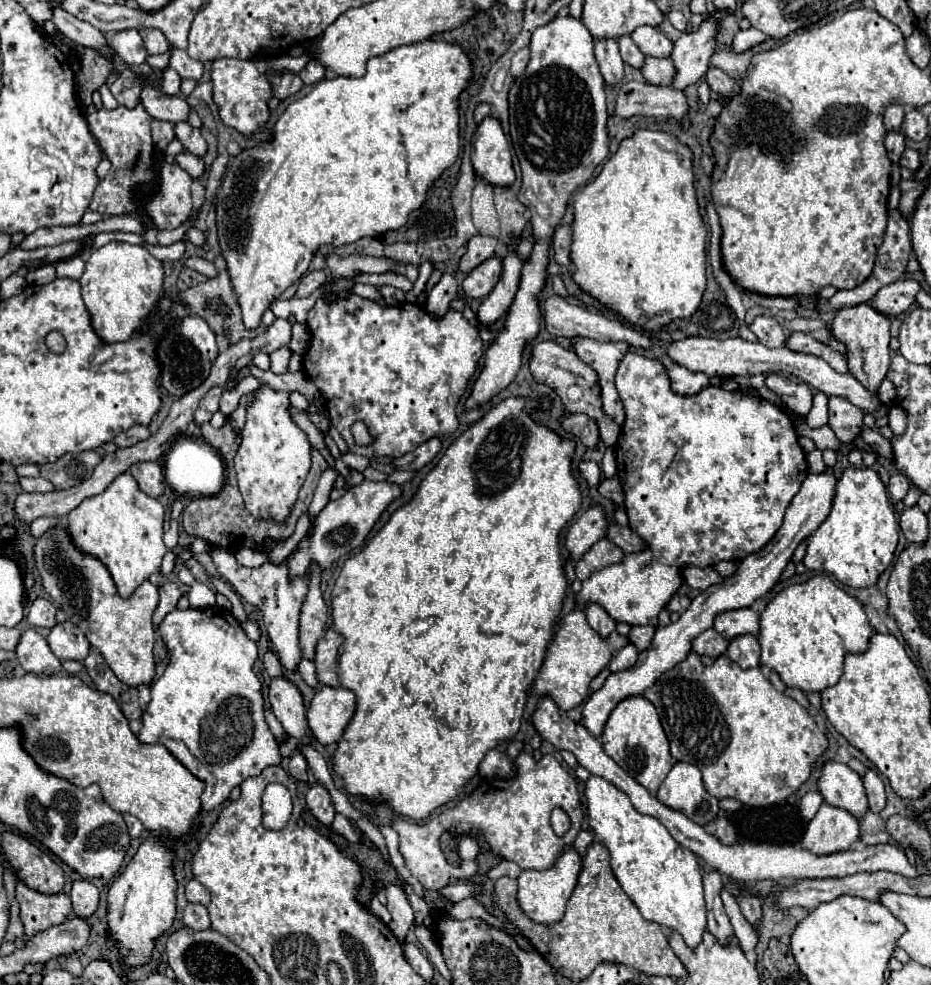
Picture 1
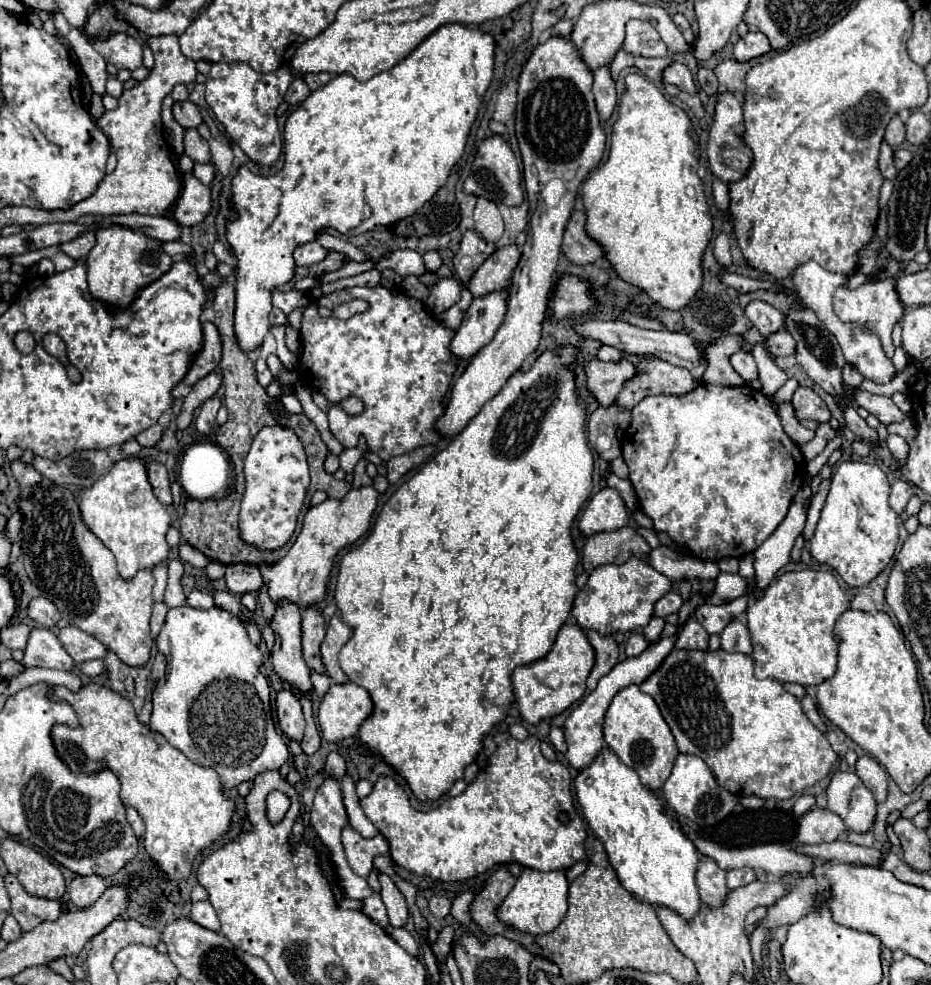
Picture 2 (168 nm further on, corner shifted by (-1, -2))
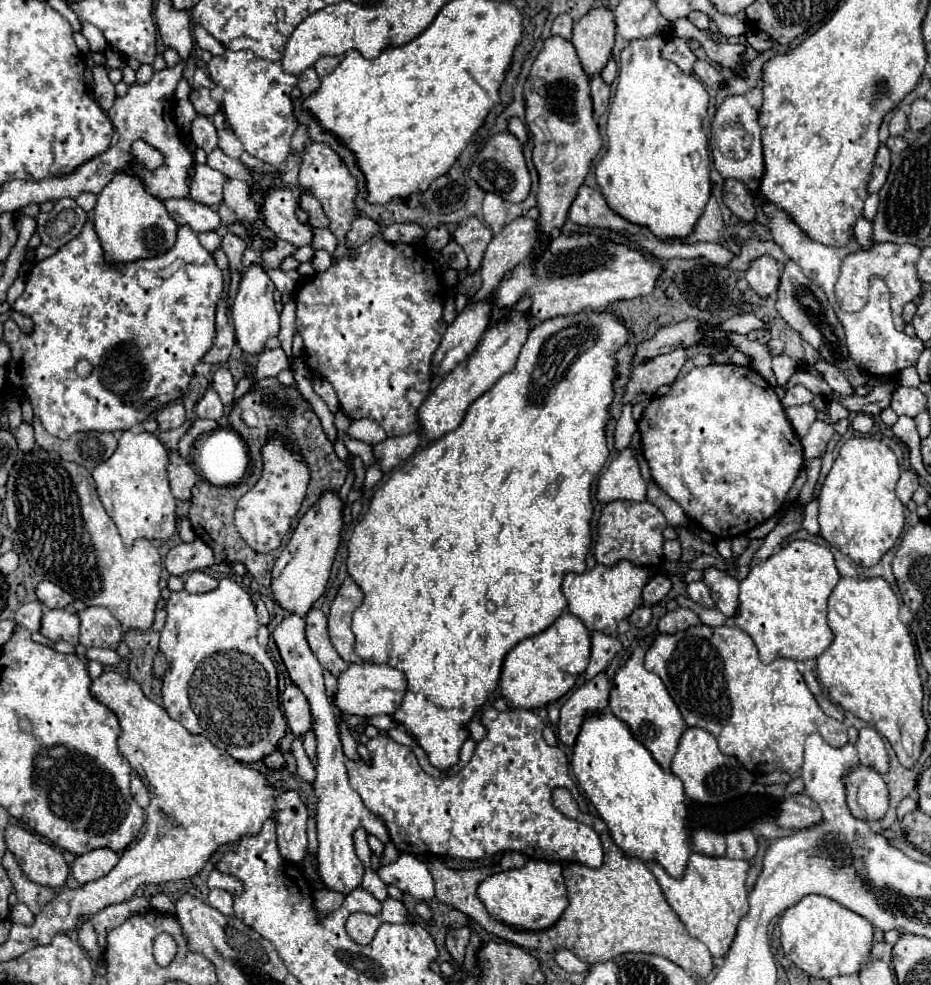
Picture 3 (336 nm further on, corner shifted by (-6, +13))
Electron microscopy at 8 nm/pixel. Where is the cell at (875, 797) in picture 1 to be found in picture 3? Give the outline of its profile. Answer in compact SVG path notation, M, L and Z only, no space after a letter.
M874 727L860 729L856 749L858 749L858 757L862 765L876 769L880 775L888 773L888 753L882 741L882 735Z

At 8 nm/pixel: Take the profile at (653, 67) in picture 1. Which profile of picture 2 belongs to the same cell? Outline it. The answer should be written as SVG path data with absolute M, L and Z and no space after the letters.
M677 62L671 64L671 68L667 68L667 72L663 72L663 82L665 84L675 84L675 86L679 86L681 90L685 90L689 94L697 94L699 92L695 82L691 84L689 68L683 66L683 64L677 64Z

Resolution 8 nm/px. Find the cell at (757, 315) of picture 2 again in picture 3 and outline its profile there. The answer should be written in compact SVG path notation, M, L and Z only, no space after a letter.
M760 257L752 261L746 279L760 297L770 297L776 293L776 285L780 285L780 265L772 257Z

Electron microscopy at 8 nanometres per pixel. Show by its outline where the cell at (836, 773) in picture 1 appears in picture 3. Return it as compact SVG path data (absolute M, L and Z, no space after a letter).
M856 765L842 777L842 781L848 807L856 819L870 823L884 817L888 809L888 789L874 769Z

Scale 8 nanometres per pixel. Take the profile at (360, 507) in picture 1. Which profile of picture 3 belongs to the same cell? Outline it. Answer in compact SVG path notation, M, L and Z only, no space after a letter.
M324 491L322 497L302 515L294 535L288 545L282 549L280 557L272 567L272 593L278 605L290 613L304 617L312 605L322 597L326 583L330 579L332 561L340 543L342 533L342 517L346 503L340 499L336 491Z

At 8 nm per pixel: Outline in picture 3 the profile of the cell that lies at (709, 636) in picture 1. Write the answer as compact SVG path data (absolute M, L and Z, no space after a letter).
M676 609L676 611L666 613L660 619L658 631L660 633L678 633L678 631L684 631L692 625L700 625L700 617L692 609Z

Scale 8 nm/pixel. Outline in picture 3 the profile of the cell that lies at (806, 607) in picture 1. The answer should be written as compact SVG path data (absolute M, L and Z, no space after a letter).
M792 541L764 563L754 565L748 577L740 581L740 607L732 623L754 639L762 663L772 663L778 657L816 659L832 643L826 611L828 597L838 581L840 573L828 547L812 541Z

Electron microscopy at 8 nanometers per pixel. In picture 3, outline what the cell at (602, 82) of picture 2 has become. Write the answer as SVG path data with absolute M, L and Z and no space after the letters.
M600 75L592 77L592 101L594 101L594 117L600 117L610 105L610 85L604 83Z

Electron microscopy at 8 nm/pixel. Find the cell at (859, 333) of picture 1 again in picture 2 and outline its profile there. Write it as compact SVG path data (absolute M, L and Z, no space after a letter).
M877 274L869 276L859 288L855 290L849 290L849 288L839 288L833 296L833 308L835 308L835 314L843 320L843 322L855 322L855 324L863 324L865 328L873 330L879 334L881 342L883 342L883 348L887 352L887 356L893 356L895 352L895 346L893 346L893 340L891 340L891 330L895 326L895 322L905 314L905 306L903 302L899 300L899 294L895 290L895 278L879 278Z

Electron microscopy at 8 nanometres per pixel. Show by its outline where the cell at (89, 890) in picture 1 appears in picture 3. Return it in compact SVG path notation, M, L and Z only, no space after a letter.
M94 849L90 853L76 857L76 861L72 863L72 875L80 885L98 881L116 867L118 859L120 855L110 849Z

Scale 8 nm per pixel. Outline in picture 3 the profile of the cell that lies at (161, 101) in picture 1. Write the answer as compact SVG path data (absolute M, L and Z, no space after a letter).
M194 89L190 93L190 101L192 101L196 113L200 113L200 115L212 117L218 111L218 103L210 97L210 91L208 89Z

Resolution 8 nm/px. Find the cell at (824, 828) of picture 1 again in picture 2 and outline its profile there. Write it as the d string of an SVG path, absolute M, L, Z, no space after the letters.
M815 806L801 816L795 838L803 844L821 844L837 840L843 832L845 824L837 814Z

